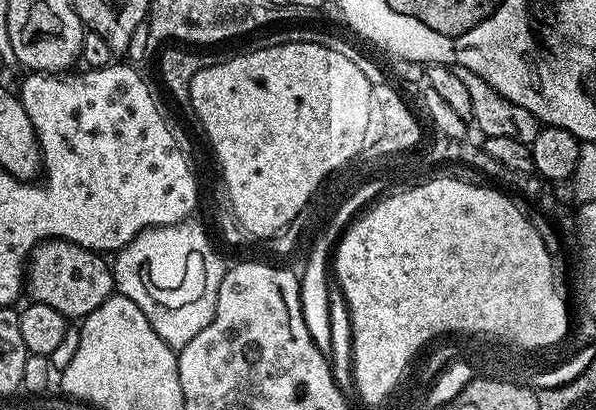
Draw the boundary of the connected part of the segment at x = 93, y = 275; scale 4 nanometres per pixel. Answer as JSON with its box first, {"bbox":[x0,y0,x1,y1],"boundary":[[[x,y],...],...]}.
{"bbox":[25,238,114,319],"boundary":[[[51,238],[31,250],[25,267],[25,287],[29,297],[60,311],[64,317],[82,319],[100,306],[114,292],[112,268],[102,256],[71,241]]]}

